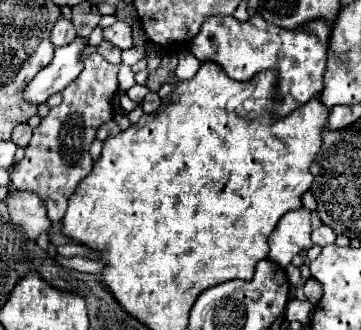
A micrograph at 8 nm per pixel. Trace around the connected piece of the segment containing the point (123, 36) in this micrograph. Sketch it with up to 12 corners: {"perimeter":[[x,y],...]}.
{"perimeter":[[125,20],[105,28],[103,38],[125,50],[133,46],[131,26]]}

